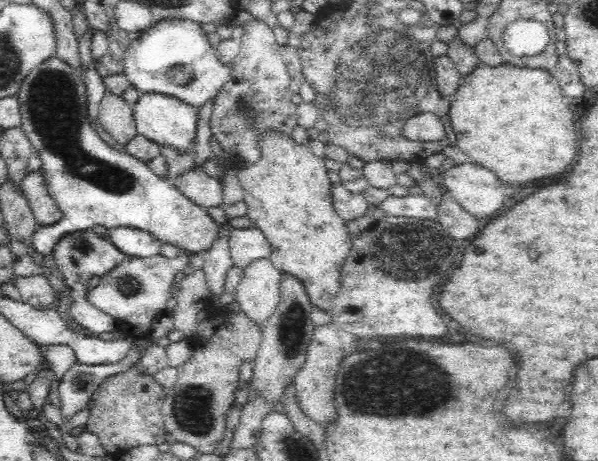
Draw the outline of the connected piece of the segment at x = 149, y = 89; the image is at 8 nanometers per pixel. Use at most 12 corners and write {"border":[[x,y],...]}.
{"border":[[153,23],[131,42],[123,74],[140,96],[199,109],[230,65],[199,24]]}

